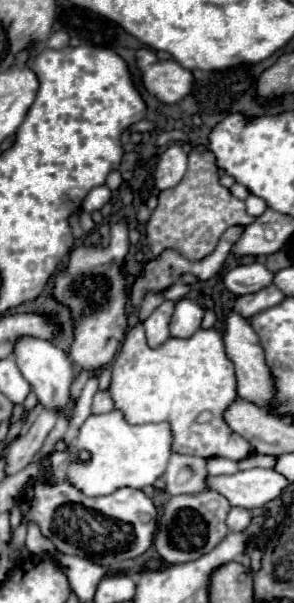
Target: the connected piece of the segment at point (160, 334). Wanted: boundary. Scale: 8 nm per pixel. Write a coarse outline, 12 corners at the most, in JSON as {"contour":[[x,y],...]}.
{"contour":[[165,301],[143,323],[149,347],[169,339],[175,303]]}

